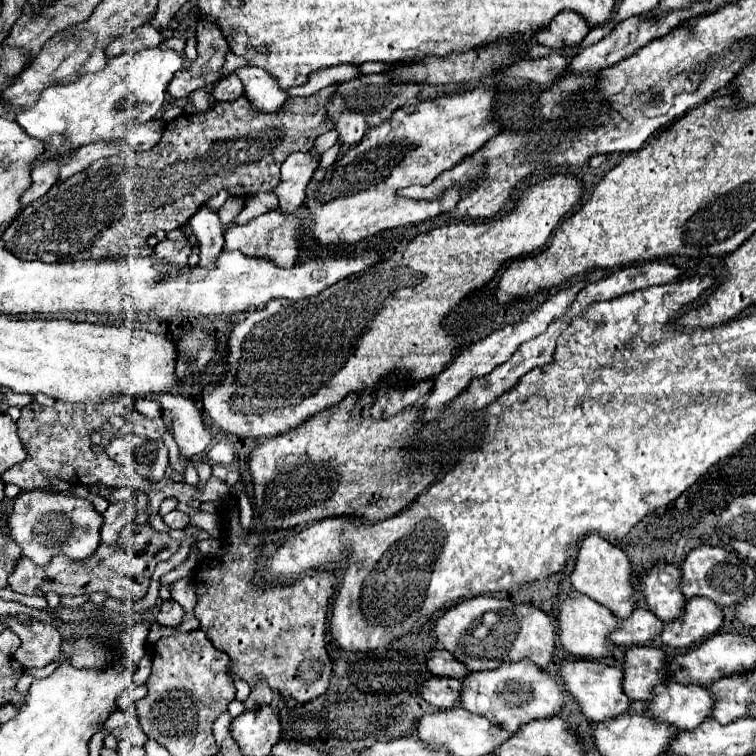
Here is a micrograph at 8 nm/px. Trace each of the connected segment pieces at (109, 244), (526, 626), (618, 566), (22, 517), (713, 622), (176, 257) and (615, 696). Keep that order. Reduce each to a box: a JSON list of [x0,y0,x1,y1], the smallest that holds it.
[[3,86,335,262],[435,596,555,672],[569,534,635,618],[9,490,103,564],[661,598,723,648],[155,238,193,266],[559,660,631,722]]

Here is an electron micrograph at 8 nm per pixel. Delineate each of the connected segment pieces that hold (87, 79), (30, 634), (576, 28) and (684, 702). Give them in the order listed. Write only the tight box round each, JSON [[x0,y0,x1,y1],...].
[[15,48,185,150],[3,618,61,668],[535,12,587,48],[645,682,713,730]]

